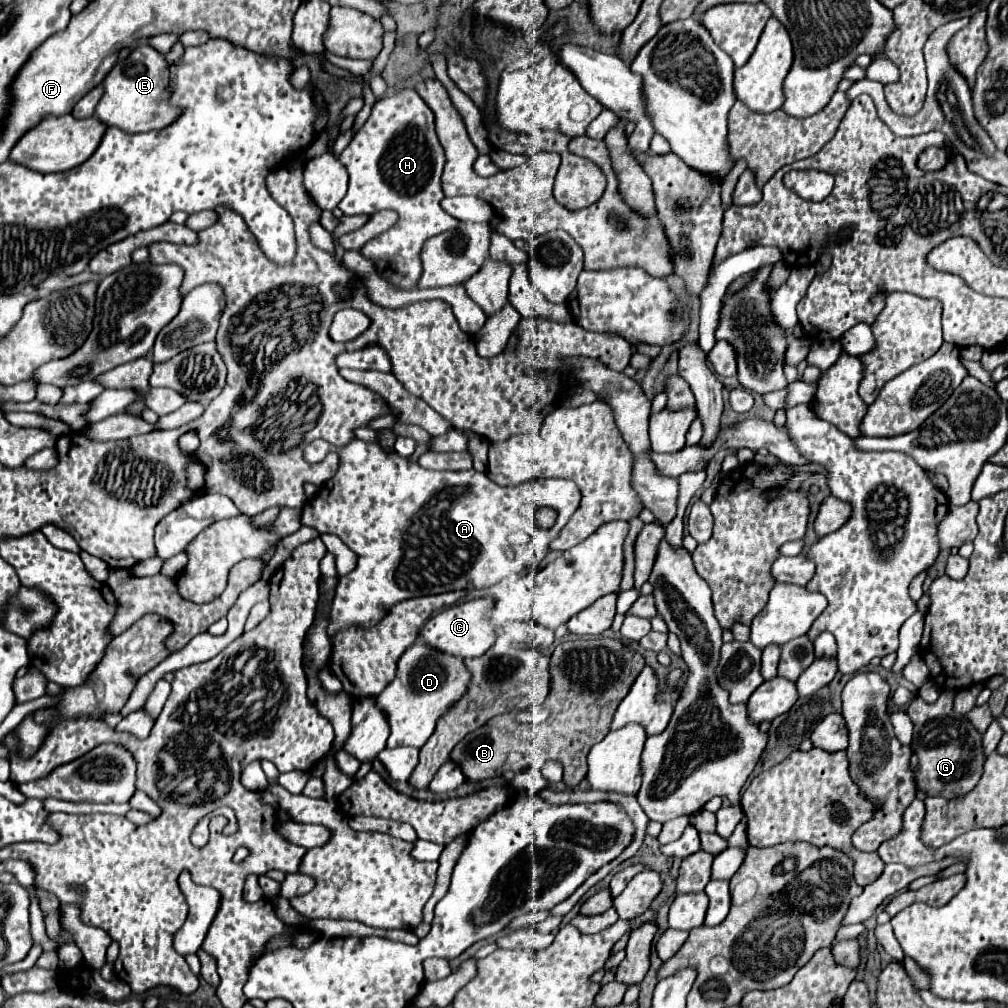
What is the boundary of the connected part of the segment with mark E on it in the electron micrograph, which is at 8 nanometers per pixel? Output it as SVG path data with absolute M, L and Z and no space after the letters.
M143 42L137 48L133 48L125 60L119 60L111 68L111 72L105 76L103 98L99 100L99 104L95 108L95 118L101 120L105 126L121 128L123 132L147 132L151 128L167 126L171 120L175 120L175 116L179 116L179 110L171 108L167 104L167 62L155 48L151 48L149 44Z

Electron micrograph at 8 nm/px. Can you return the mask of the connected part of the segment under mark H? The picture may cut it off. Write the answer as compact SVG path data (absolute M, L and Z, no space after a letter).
M401 90L401 92L389 92L385 98L377 100L373 106L373 112L365 126L355 134L355 138L349 142L349 146L339 156L341 164L349 172L349 190L345 198L339 202L339 208L343 212L361 212L361 214L373 214L379 210L395 210L399 212L399 220L395 226L391 226L381 236L369 240L359 252L367 260L387 260L385 266L385 280L401 290L413 290L417 288L417 282L421 278L421 248L423 244L445 232L459 228L459 220L449 216L441 208L443 190L441 190L441 170L445 164L445 154L439 144L437 132L435 132L435 116L431 108L421 100L421 96L415 90Z

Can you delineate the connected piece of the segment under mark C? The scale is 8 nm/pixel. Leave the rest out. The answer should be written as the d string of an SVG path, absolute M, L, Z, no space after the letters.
M491 598L471 600L471 602L449 606L445 610L441 610L435 618L427 620L425 626L421 628L419 636L427 646L431 646L439 652L451 654L451 656L459 656L459 658L483 656L495 642L495 628L489 620L485 620L485 614L491 606L493 606Z

